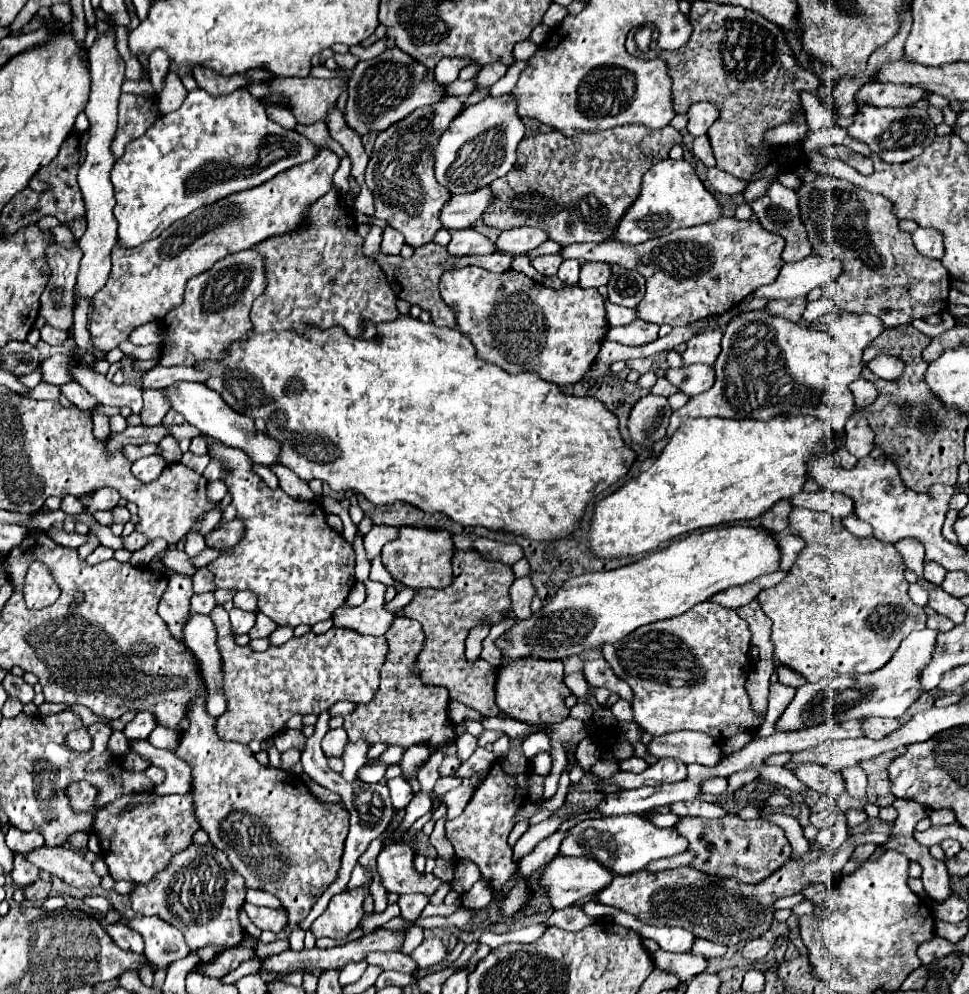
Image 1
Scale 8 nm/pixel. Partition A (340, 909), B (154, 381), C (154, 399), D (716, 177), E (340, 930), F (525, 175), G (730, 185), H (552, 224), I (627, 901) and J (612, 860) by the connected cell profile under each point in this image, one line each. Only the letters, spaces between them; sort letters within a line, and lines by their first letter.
A E
B
C
D G
F H
I
J

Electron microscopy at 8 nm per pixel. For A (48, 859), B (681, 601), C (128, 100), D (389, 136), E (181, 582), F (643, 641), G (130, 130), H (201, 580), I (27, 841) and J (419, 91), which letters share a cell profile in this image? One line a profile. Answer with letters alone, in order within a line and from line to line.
A
B
C G
D
E
F
H
I
J

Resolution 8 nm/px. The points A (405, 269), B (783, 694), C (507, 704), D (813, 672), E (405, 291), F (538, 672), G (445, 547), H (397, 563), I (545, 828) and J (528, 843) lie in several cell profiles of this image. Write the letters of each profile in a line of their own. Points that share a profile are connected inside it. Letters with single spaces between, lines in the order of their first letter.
A E
B
C F
D
G H
I J

